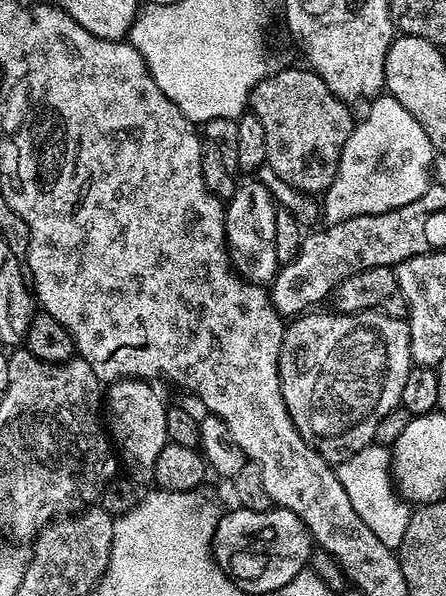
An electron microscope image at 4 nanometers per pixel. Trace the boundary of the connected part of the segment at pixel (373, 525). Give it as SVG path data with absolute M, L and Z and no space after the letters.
M375 442L353 453L343 464L337 465L336 471L344 494L348 494L348 502L352 502L352 510L364 518L364 526L368 526L384 546L397 550L402 545L404 530L408 530L412 508L402 499L392 479L391 468L391 449Z

